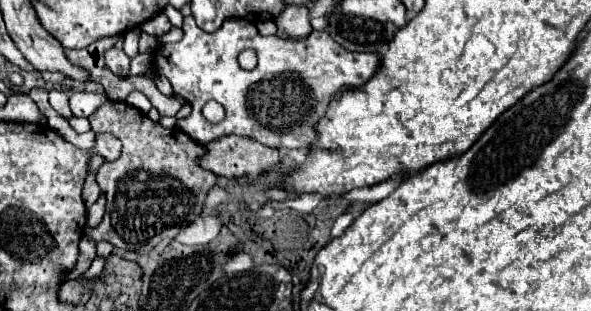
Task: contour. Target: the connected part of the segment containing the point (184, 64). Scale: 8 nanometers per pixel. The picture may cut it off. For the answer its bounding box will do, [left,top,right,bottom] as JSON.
[154,16,380,148]

